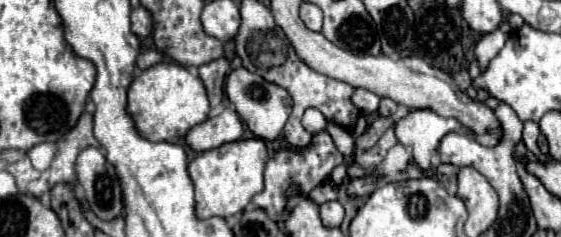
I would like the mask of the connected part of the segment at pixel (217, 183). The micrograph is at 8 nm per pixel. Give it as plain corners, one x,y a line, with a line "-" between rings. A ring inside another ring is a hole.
240,139
218,149
196,155
188,165
188,175
196,191
196,217
230,217
240,213
250,199
262,191
262,171
266,163
266,145
262,139

